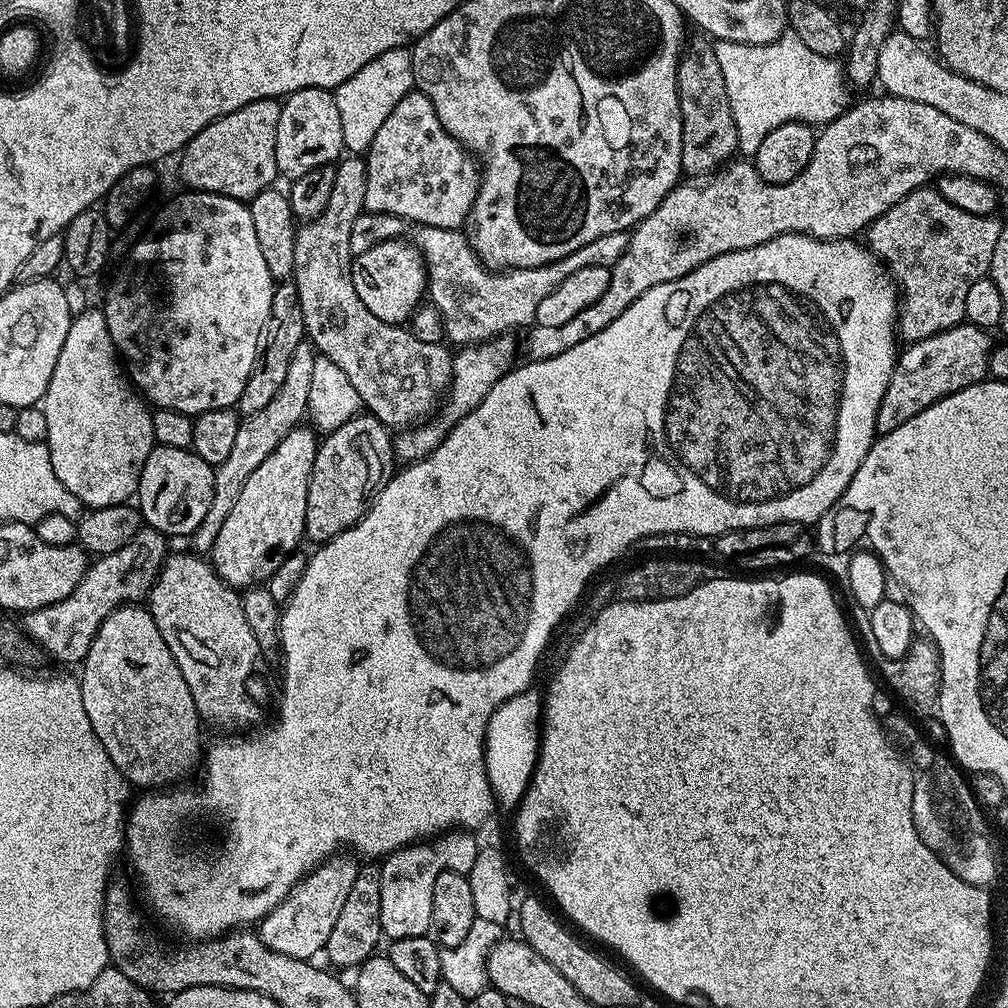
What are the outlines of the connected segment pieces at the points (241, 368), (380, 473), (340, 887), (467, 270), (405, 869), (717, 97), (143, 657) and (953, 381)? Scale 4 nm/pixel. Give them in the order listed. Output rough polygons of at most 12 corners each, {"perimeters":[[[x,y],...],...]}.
{"perimeters":[[[185,191],[102,303],[149,405],[235,406],[274,281],[247,203]],[[355,416],[319,441],[305,537],[355,526],[394,474],[394,440]],[[337,854],[258,924],[286,958],[325,951],[361,865]],[[419,225],[426,296],[467,346],[531,325],[571,276],[611,269],[628,232],[537,268],[487,268],[455,228]],[[449,830],[379,865],[381,930],[429,935],[434,878],[468,873],[478,843]],[[715,43],[678,62],[685,175],[737,155],[738,126]],[[147,607],[114,609],[78,679],[129,785],[202,760],[190,686]],[[955,324],[908,344],[877,433],[988,376],[994,340]]]}

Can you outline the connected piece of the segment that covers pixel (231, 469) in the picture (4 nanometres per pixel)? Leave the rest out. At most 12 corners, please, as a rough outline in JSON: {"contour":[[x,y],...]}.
{"contour":[[294,350],[278,395],[245,416],[191,551],[211,553],[250,474],[308,414],[317,351]]}

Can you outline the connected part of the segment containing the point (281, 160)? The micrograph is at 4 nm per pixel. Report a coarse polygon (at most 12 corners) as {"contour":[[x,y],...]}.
{"contour":[[329,89],[283,97],[274,154],[285,181],[335,165],[342,118]]}

